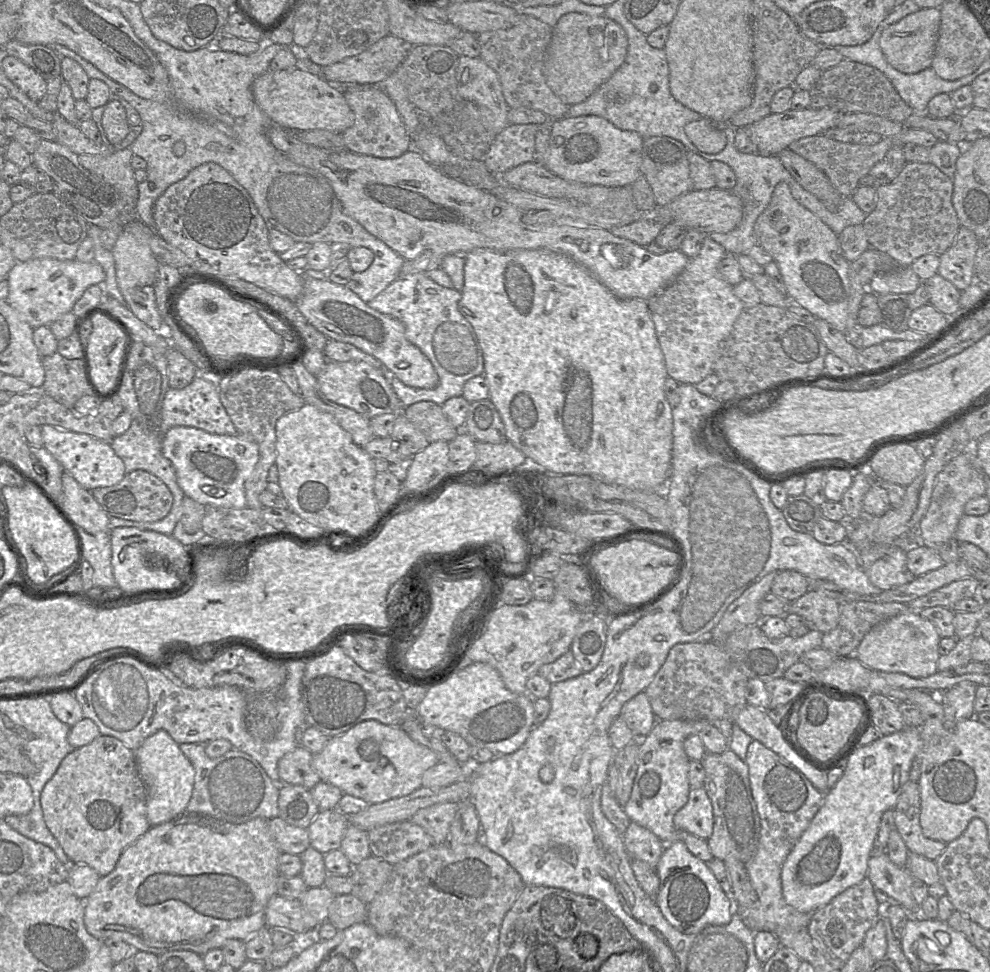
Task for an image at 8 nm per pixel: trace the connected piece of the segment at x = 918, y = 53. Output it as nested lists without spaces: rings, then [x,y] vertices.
[[[921,8],[898,22],[889,25],[879,39],[887,62],[904,74],[914,74],[931,67],[940,26],[939,8]]]

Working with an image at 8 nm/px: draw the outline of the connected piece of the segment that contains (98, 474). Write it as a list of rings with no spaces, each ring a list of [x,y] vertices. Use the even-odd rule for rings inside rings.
[[[43,425],[41,433],[43,447],[60,463],[64,472],[68,472],[72,477],[87,490],[95,488],[109,487],[119,483],[126,475],[125,465],[122,459],[115,453],[110,442],[104,442],[88,434],[77,433],[66,429],[60,429],[52,425]]]

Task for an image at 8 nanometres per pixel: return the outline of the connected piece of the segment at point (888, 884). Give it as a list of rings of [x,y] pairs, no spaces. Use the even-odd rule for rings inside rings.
[[[876,849],[868,860],[867,878],[877,890],[881,890],[901,905],[908,913],[908,920],[928,920],[911,891],[914,878],[907,867],[894,864],[884,850]]]

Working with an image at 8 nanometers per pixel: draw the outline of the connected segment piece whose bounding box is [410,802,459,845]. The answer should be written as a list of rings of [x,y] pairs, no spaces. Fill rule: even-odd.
[[[439,803],[420,809],[410,821],[421,826],[432,838],[434,845],[445,843],[450,827],[459,809],[459,803]]]

